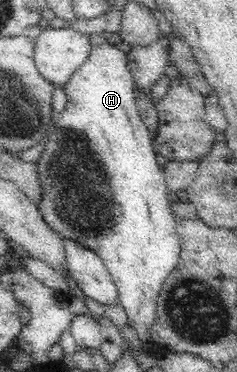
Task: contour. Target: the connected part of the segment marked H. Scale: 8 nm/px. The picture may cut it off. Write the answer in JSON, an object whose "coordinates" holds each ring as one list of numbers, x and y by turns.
{"coordinates":[[109,42,99,45,91,45,88,51,86,60,79,66,74,74,71,75,69,81,64,85,64,92,67,98,67,103,61,113,61,117,53,125,51,135,46,139,43,155,37,161,37,176,42,190,42,197,39,203,35,203,39,212,42,214,43,220,58,234,61,238,73,239,77,243,95,251,97,255,103,260,105,267,113,276,116,291,121,305,127,313,128,323,136,329,139,339,141,340,141,348,151,352,148,344,153,342,151,340,149,329,154,322,155,310,157,304,157,297,161,293,161,287,166,280,166,277,171,273,171,270,176,266,180,255,180,237,177,234,176,222,171,214,171,202,169,200,168,188,166,185,166,178,163,174,162,167,157,165,157,153,153,148,153,140,149,128,141,120,139,115,139,108,135,103,135,89,136,83,134,75,129,69,127,63,127,54,116,45]]}

